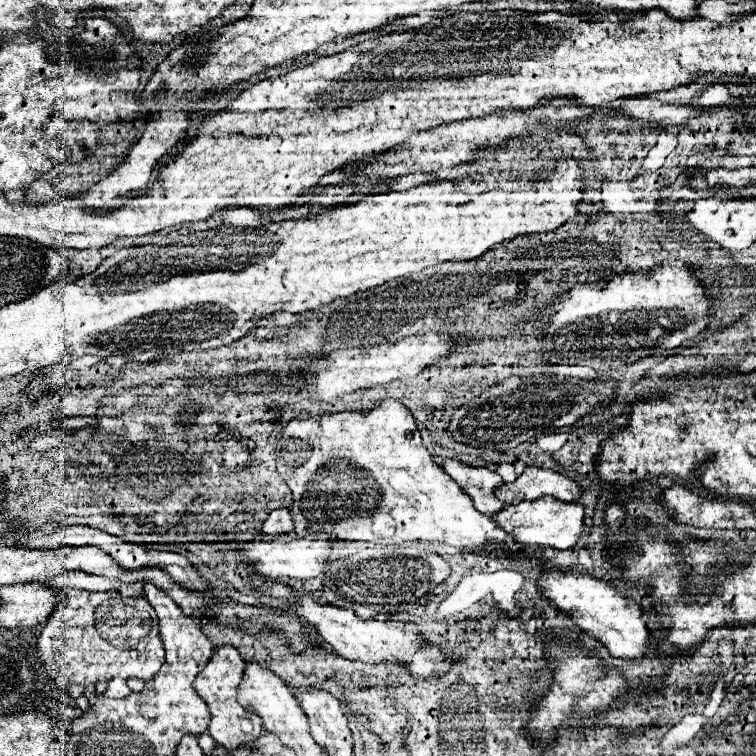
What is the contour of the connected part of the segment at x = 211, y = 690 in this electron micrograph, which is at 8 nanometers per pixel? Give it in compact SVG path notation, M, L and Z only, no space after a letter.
M228 644L228 646L220 646L214 650L206 668L200 672L200 676L196 676L196 682L194 682L196 692L206 700L208 710L212 714L212 722L208 726L208 732L216 740L216 744L224 746L226 750L234 750L242 744L248 744L262 734L260 716L246 712L236 700L236 688L242 680L242 672L244 672L244 660L240 658L238 650Z

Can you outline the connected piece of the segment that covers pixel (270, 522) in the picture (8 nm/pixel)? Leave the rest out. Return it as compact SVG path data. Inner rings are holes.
M288 508L272 510L262 526L262 532L266 532L266 534L284 534L284 532L292 532L292 530L294 530L294 520L292 520Z

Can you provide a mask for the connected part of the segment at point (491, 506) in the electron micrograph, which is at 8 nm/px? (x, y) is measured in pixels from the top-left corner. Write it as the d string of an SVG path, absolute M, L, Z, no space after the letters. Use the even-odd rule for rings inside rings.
M442 458L440 468L444 468L444 472L464 488L464 492L472 498L476 510L492 516L504 508L504 502L494 498L494 488L504 484L494 470L468 466L458 458Z

